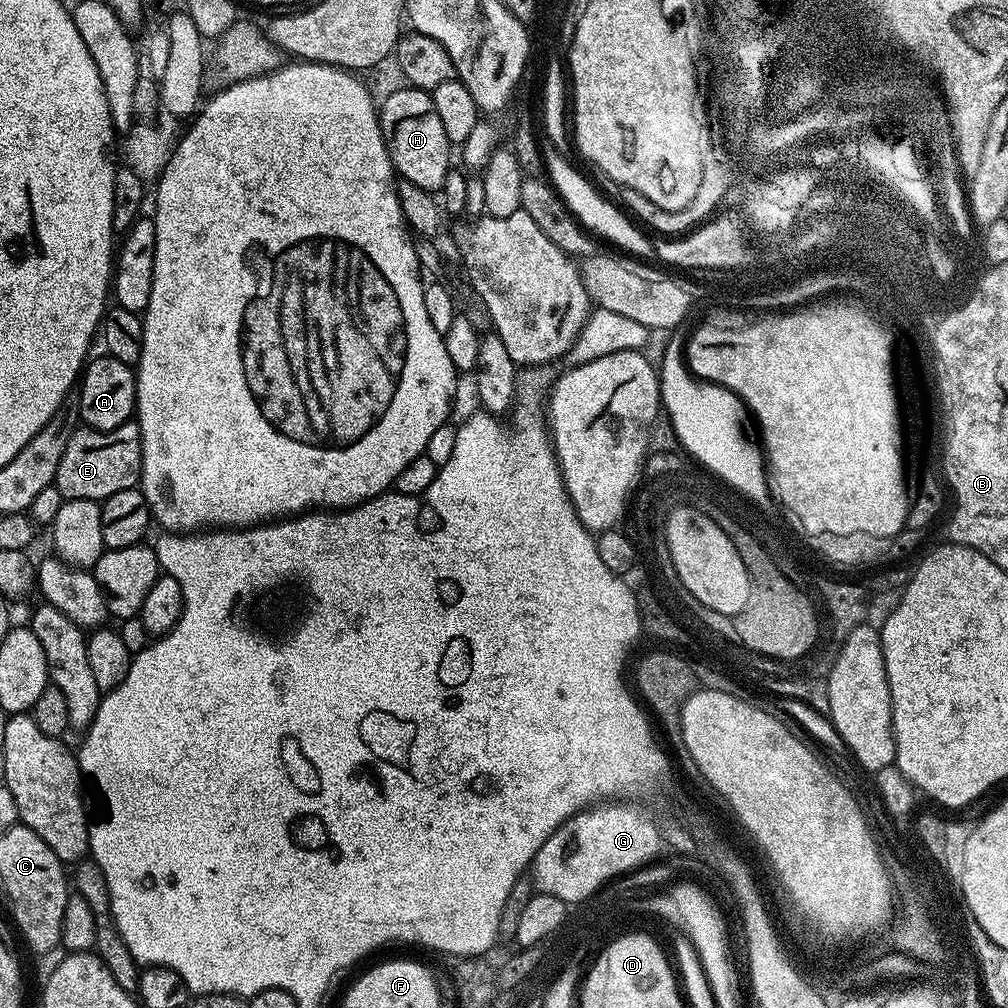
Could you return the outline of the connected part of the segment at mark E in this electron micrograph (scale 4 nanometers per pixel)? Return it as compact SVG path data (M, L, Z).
M129 422L109 432L99 432L87 426L77 428L76 433L58 462L58 474L54 487L65 500L95 500L103 502L118 494L118 490L130 490L140 483L142 470L142 446L140 425Z

